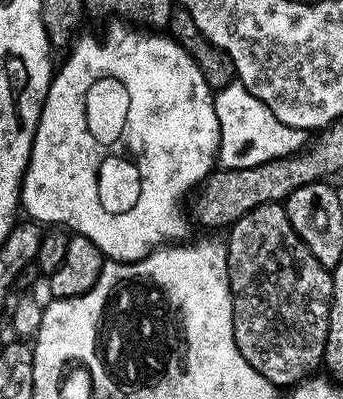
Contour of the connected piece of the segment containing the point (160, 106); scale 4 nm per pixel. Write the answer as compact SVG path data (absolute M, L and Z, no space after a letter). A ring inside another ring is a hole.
M115 24L119 25L109 26L104 31L103 38L80 36L74 42L75 50L68 55L67 62L60 69L58 66L57 72L52 76L33 139L31 161L27 164L23 176L21 209L22 212L27 212L24 214L30 220L38 221L44 226L66 227L78 236L88 237L103 252L108 262L139 263L145 255L149 255L164 243L182 242L179 240L187 233L187 217L183 214L182 205L183 196L187 192L190 194L198 190L216 168L219 155L219 124L215 110L215 93L205 83L205 75L201 75L201 67L197 67L197 63L189 59L186 51L170 35L164 35L159 31L143 31L147 33L139 34L131 30L134 28L130 24Z

